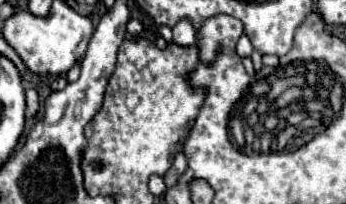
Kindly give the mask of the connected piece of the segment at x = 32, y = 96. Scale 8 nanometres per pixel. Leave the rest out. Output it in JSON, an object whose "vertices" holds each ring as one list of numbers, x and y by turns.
{"vertices":[[29,87,27,89,27,113,25,115,29,115,29,119,33,119,37,111,39,111,39,93,33,87]]}

